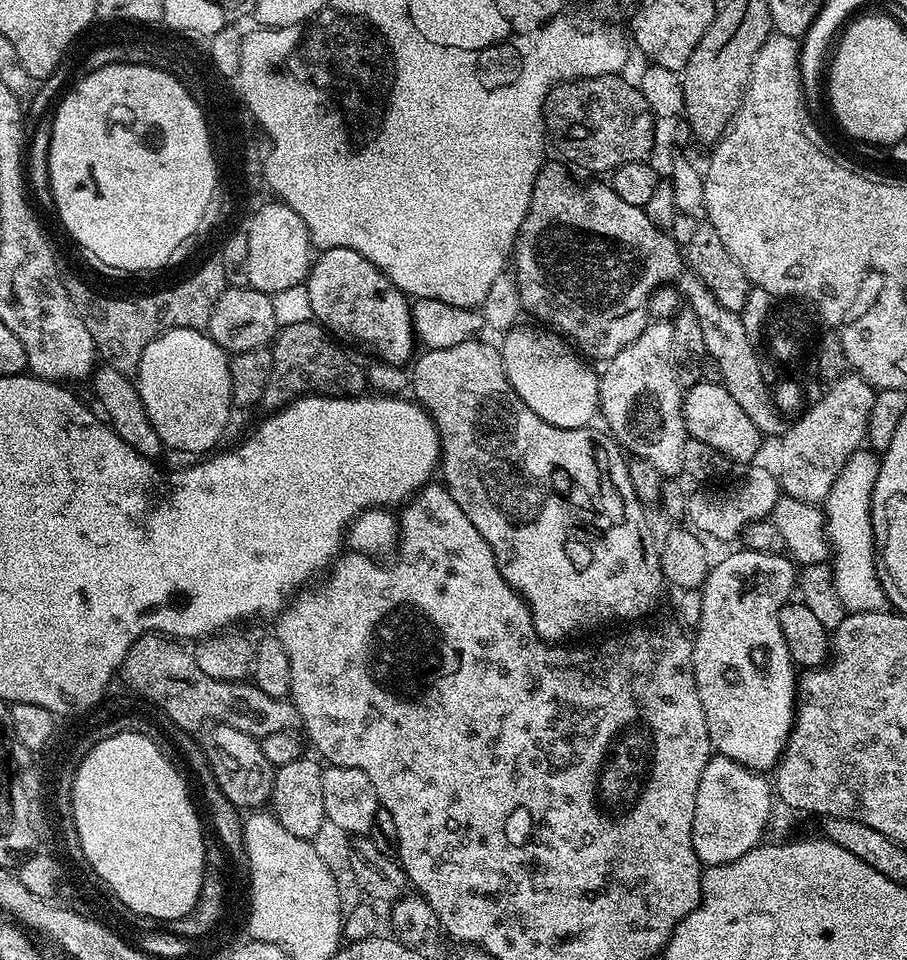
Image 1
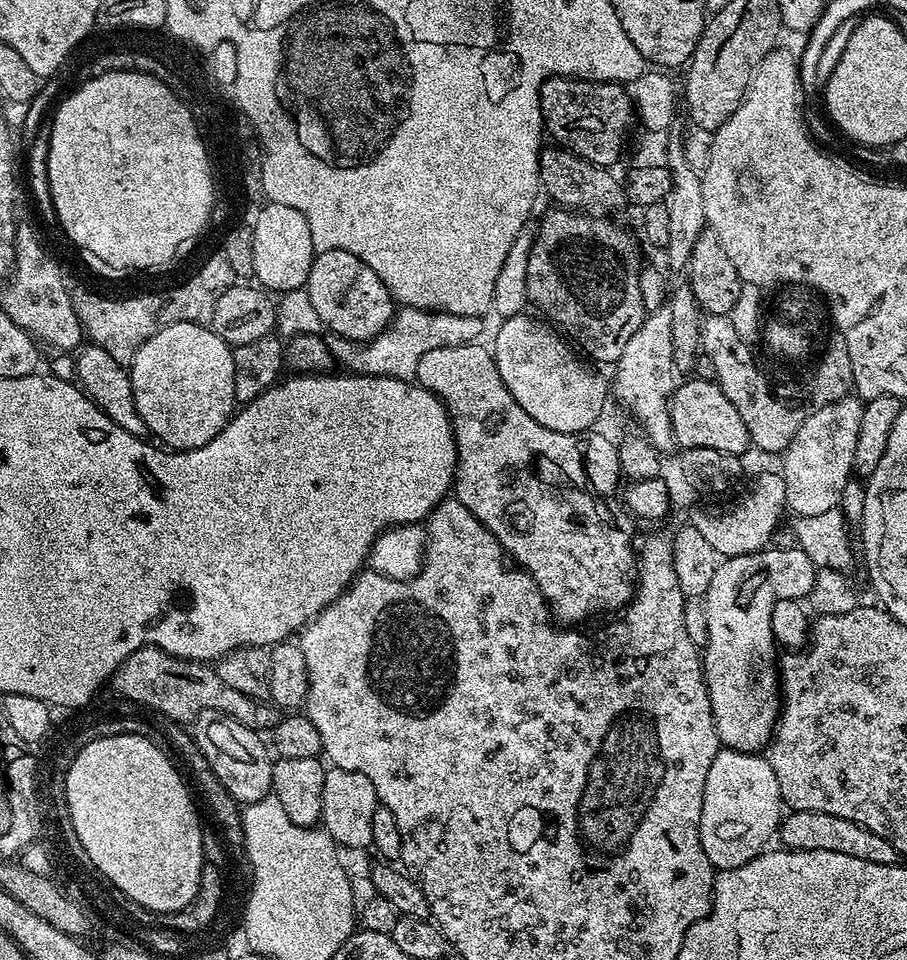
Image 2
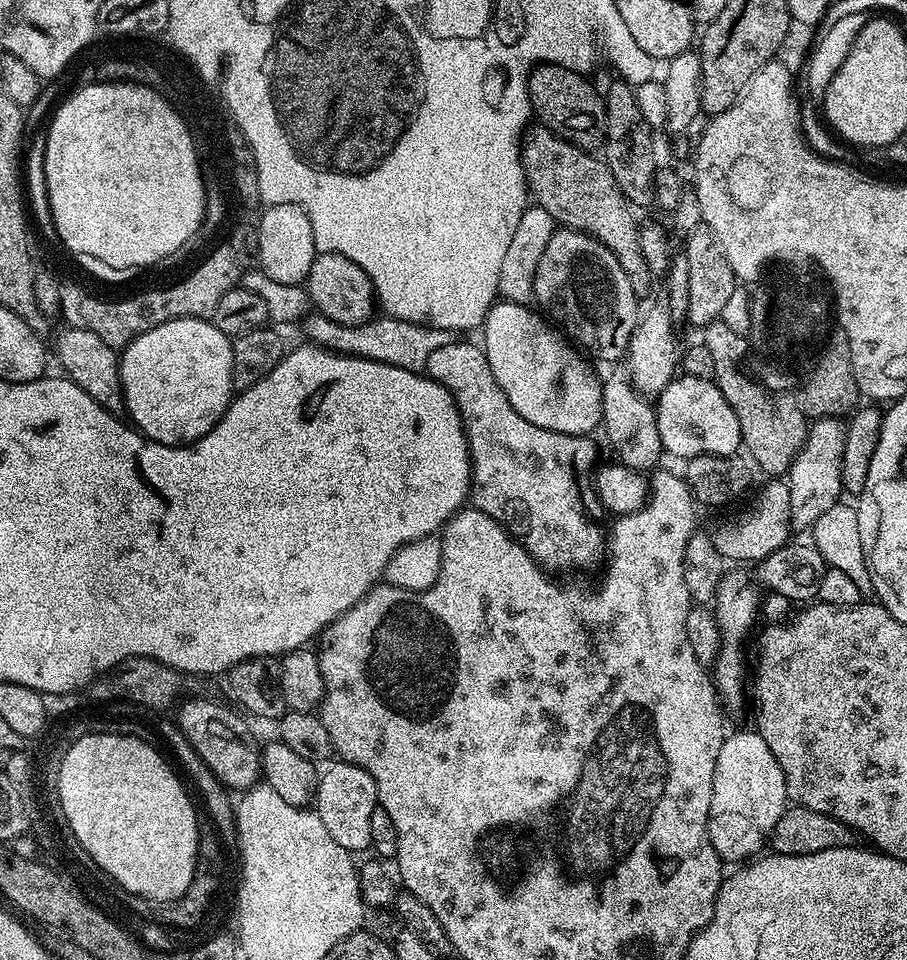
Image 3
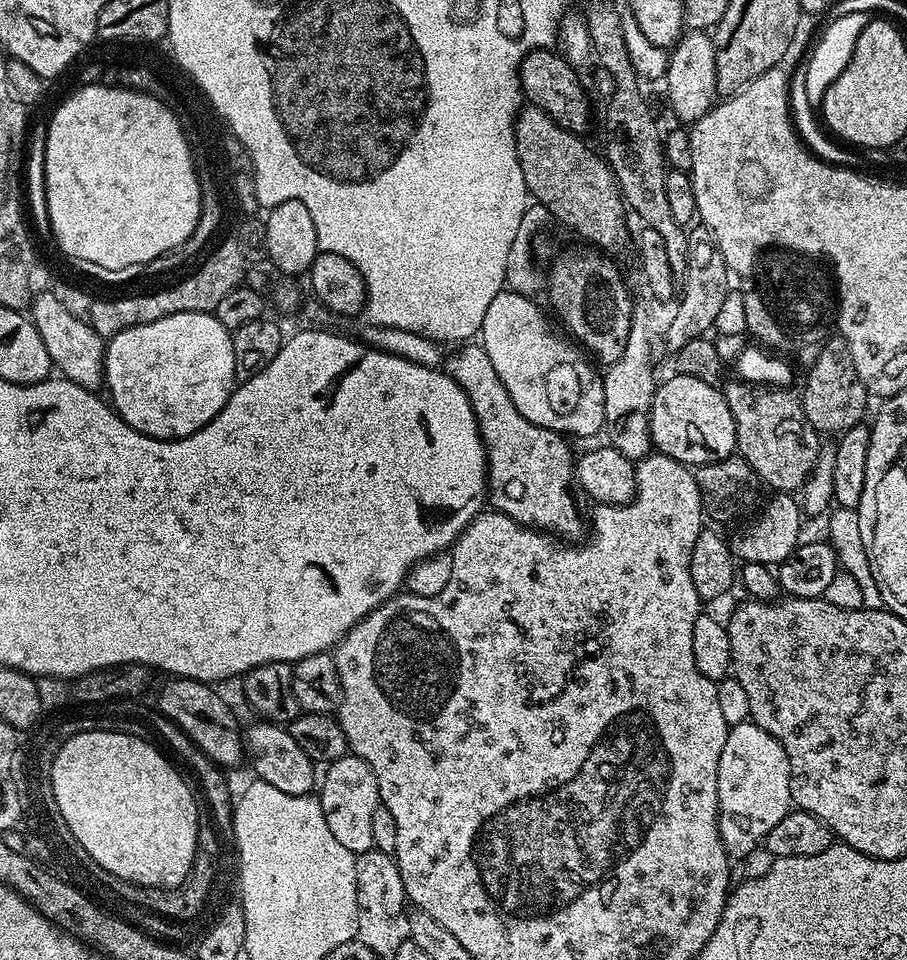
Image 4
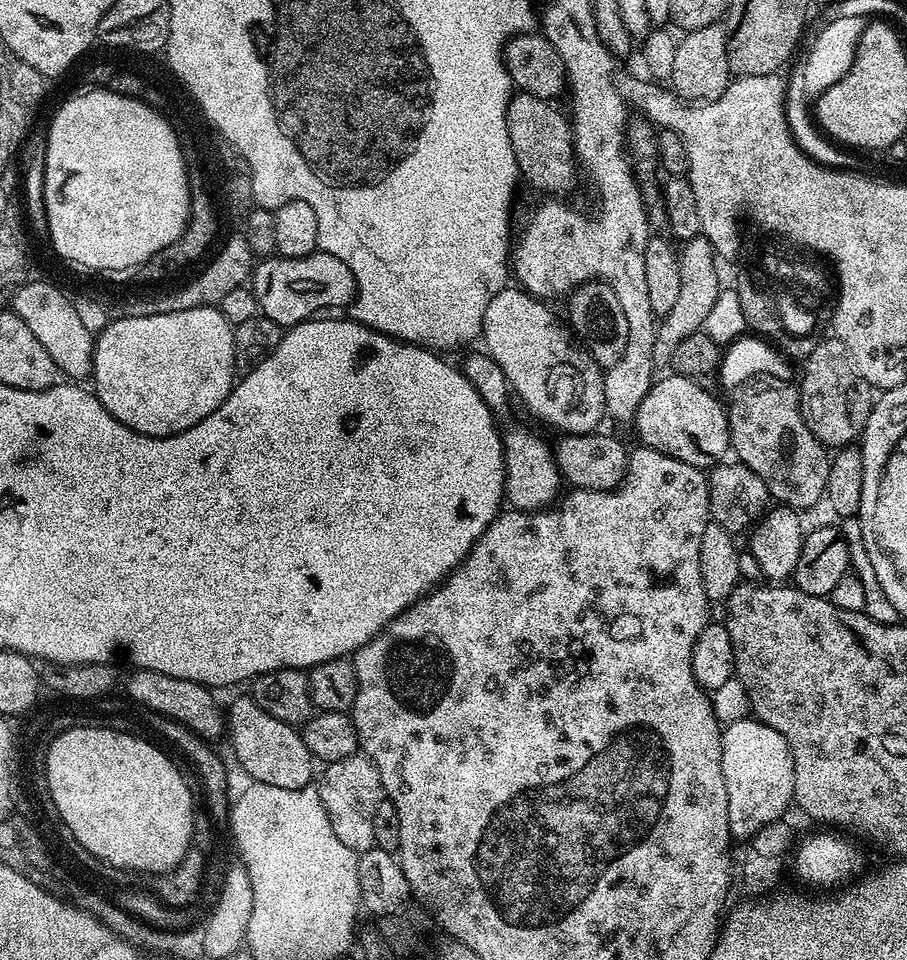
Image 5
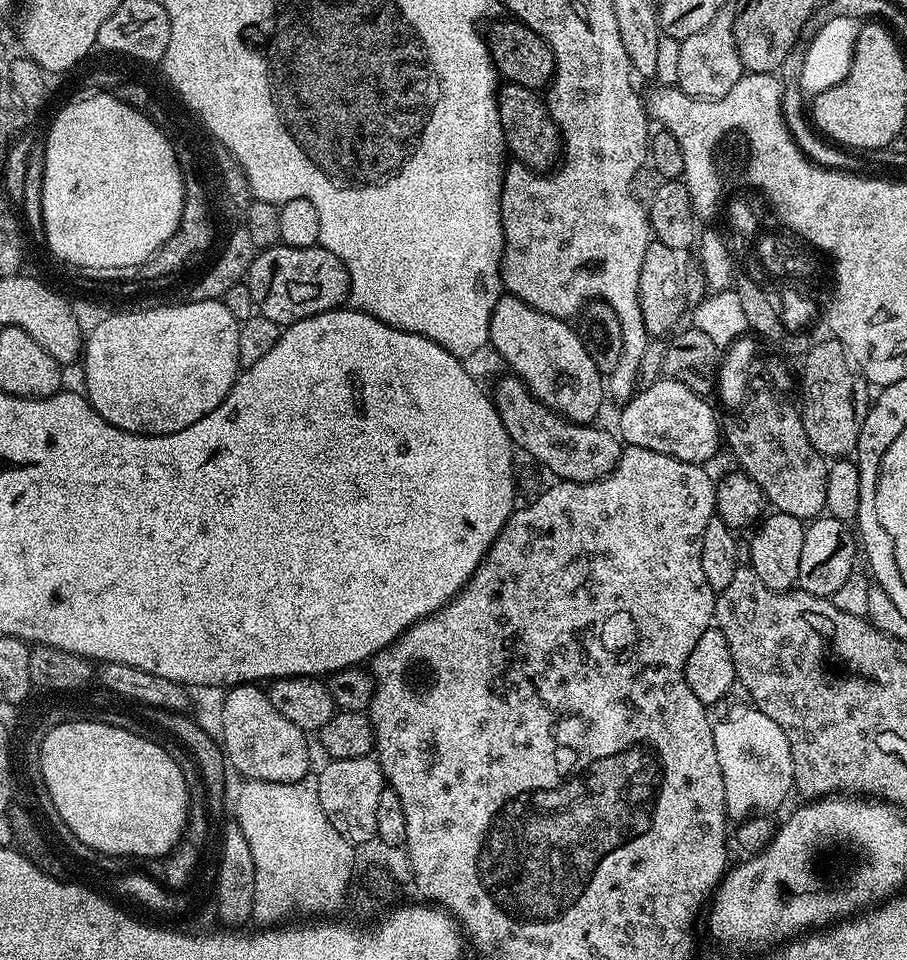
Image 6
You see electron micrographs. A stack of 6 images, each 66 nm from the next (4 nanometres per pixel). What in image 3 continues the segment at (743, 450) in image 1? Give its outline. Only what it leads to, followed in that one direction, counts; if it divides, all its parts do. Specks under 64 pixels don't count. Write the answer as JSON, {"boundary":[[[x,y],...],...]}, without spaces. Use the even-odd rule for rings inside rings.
{"boundary":[[[677,375],[655,397],[654,407],[658,422],[658,438],[669,457],[681,456],[680,460],[685,462],[698,455],[734,456],[741,451],[738,414],[734,414],[730,402],[722,398],[722,390],[718,390],[718,386],[712,380]]]}

